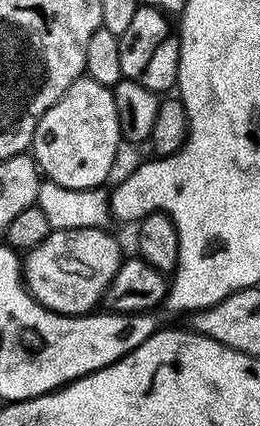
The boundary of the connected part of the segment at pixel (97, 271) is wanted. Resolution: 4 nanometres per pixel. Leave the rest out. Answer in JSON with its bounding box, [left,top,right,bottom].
[22,228,124,316]

